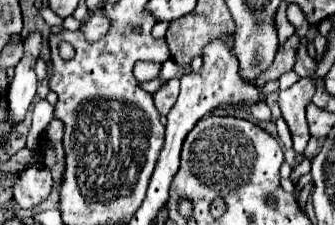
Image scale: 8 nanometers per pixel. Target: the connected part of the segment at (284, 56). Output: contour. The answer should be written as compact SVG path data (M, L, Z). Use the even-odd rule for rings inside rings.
M295 34L295 36L291 36L285 44L279 46L279 50L277 50L277 54L275 54L273 66L269 66L263 74L259 74L259 78L247 80L247 84L261 88L263 84L267 84L267 82L271 82L271 80L277 80L283 72L289 72L289 70L293 68L293 62L295 62L297 44L299 44L299 36Z

